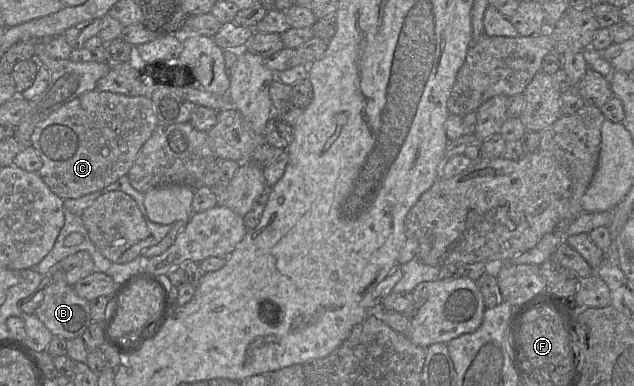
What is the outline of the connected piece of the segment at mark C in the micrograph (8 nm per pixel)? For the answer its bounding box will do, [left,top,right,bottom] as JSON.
[30,89,158,199]

